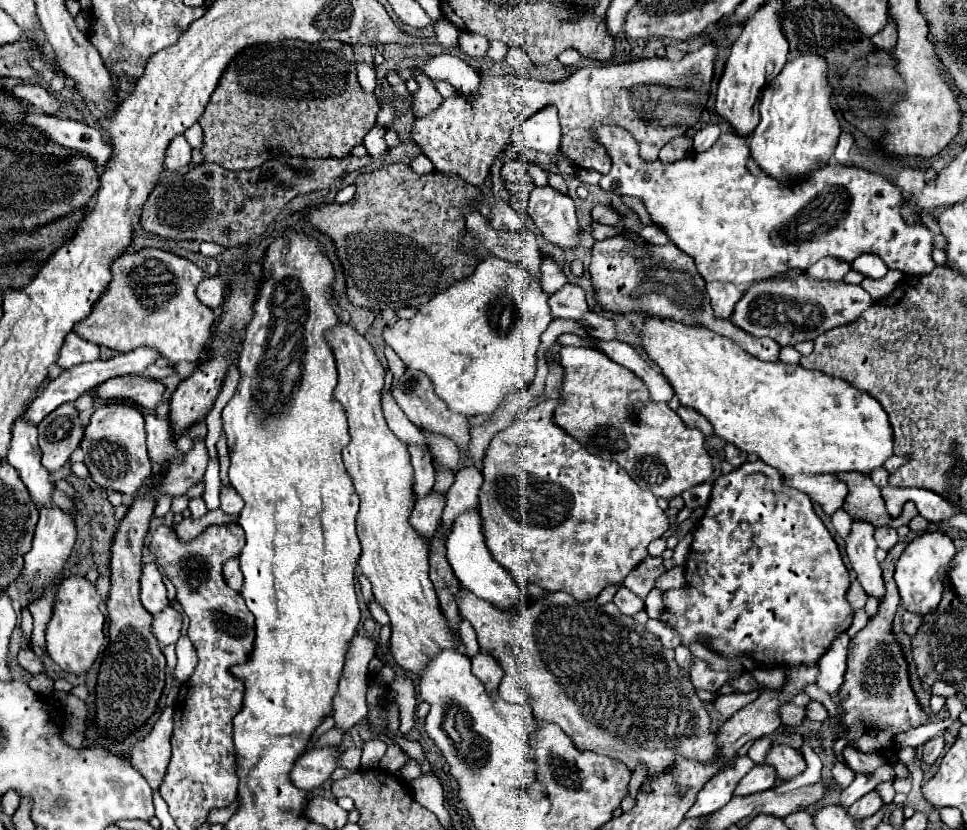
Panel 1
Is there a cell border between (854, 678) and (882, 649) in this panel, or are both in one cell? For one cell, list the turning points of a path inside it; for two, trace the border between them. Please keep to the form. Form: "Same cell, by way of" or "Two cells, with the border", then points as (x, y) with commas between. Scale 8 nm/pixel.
Same cell, by way of (872, 666)

